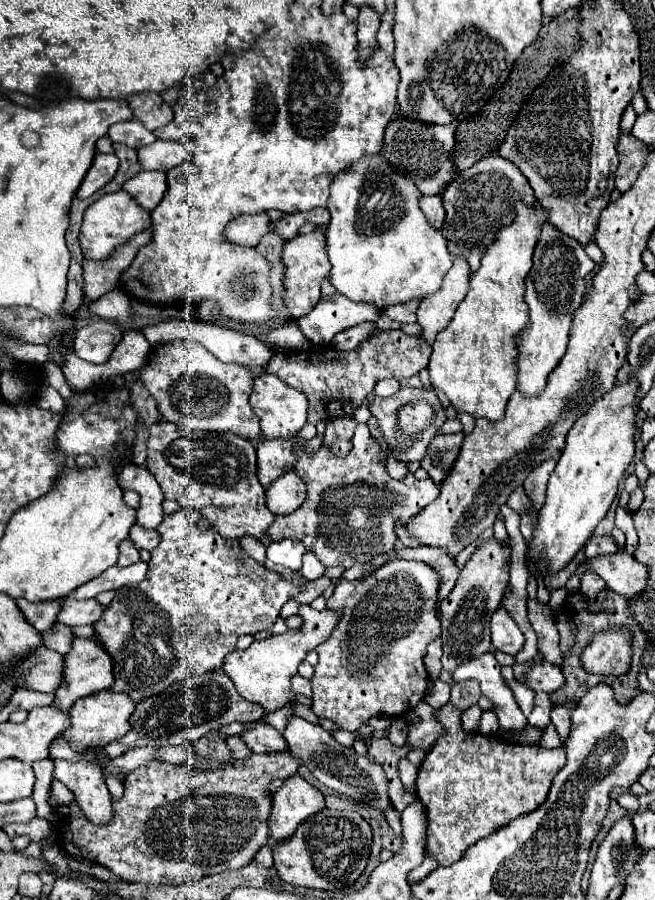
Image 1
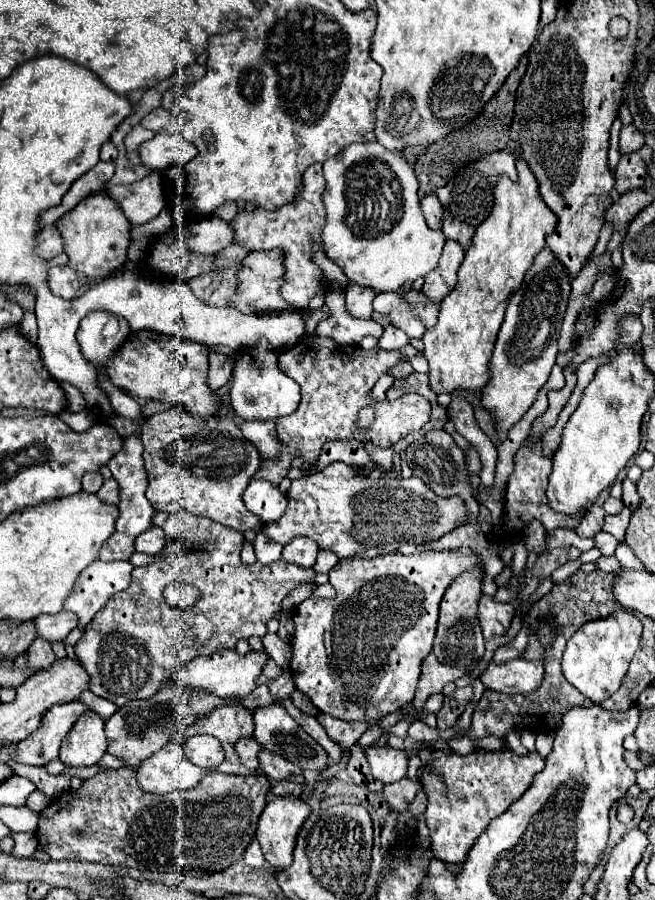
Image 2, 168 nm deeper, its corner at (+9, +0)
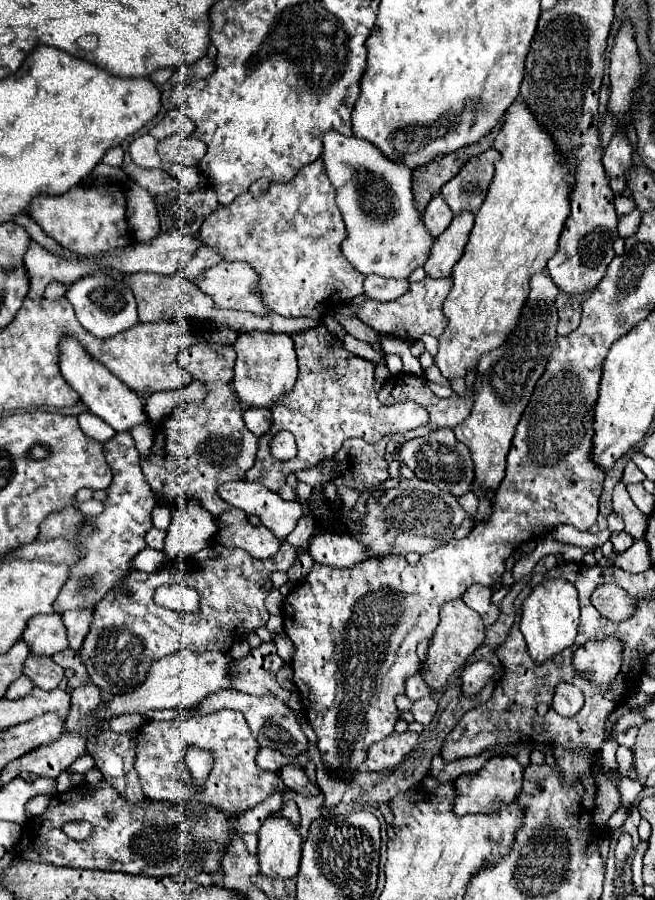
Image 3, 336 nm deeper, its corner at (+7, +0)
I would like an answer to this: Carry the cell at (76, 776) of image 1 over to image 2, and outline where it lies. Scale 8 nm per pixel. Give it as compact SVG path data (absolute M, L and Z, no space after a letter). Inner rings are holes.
M87 709L81 719L75 721L73 729L61 743L59 759L69 767L95 765L107 753L105 719Z

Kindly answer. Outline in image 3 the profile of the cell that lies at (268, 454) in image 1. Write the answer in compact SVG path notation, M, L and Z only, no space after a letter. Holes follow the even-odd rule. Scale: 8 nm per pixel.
M257 407L247 409L245 415L243 415L243 419L245 419L247 429L249 429L255 437L263 437L263 435L269 431L271 423L273 423L273 419L271 419L271 409L257 409Z

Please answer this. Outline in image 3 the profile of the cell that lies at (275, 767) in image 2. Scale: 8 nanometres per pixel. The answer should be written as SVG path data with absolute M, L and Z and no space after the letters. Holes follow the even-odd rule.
M285 765L283 769L279 769L279 773L277 773L281 779L283 779L283 783L289 787L289 789L293 789L295 793L301 793L301 795L319 795L321 791L307 779L307 775L305 775L305 771L303 771L303 767L301 765Z

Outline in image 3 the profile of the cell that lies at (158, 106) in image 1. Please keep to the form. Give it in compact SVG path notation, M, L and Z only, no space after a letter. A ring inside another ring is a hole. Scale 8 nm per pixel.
M169 111L165 115L165 119L161 119L157 125L155 125L155 139L165 139L169 135L175 135L175 133L181 133L185 137L189 137L193 133L193 123L189 117L185 117L183 113L177 113L177 111Z

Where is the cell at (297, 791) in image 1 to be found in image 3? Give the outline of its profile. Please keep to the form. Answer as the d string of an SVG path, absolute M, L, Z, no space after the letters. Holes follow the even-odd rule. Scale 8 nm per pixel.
M271 815L259 829L259 867L269 877L295 877L301 861L299 825L283 815Z

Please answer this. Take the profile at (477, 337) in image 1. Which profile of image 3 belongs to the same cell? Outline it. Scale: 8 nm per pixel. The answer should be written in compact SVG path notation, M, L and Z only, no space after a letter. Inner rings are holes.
M521 97L507 109L505 123L493 143L501 151L501 159L495 163L495 177L487 191L485 203L475 215L475 225L471 229L469 243L459 263L453 267L453 289L443 303L443 315L447 317L447 329L439 337L439 351L435 355L435 365L441 369L443 377L457 379L465 377L467 371L479 365L479 359L497 349L517 325L525 297L529 295L529 279L535 273L545 271L547 261L557 251L557 241L565 219L569 215L569 191L573 185L573 167L567 167L567 159L561 157L551 137L539 127Z

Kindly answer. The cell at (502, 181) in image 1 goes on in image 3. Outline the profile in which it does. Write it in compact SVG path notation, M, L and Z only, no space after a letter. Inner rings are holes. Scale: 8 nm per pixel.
M487 149L485 153L469 159L463 169L441 187L441 197L447 201L453 215L463 211L475 215L479 211L493 179L493 161L497 161L499 155L501 153L495 149Z

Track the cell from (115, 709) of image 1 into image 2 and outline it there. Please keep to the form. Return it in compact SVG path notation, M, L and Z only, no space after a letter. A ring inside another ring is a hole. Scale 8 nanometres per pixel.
M79 701L53 705L45 713L39 729L17 743L13 759L23 765L47 765L49 761L57 759L61 741L71 731L73 721L77 721L85 709L87 705Z

